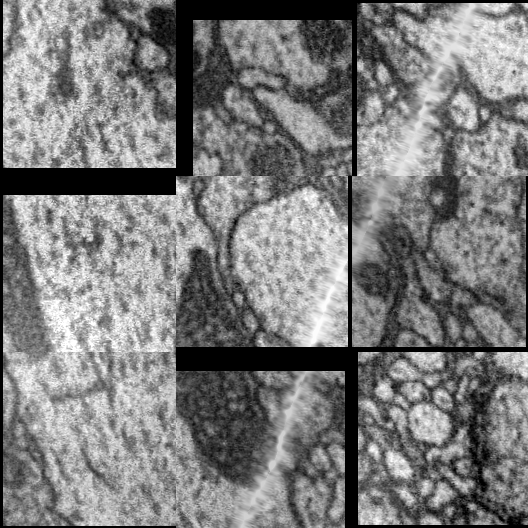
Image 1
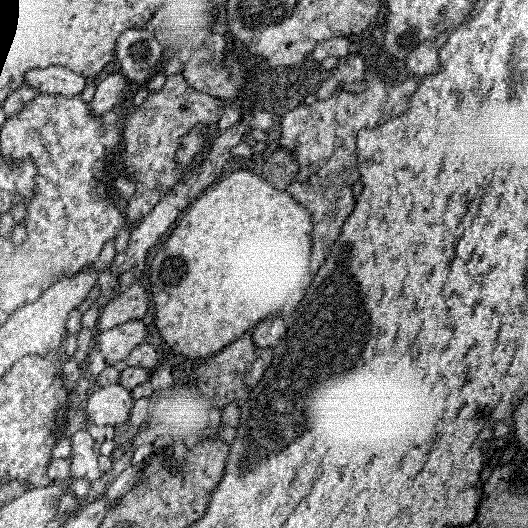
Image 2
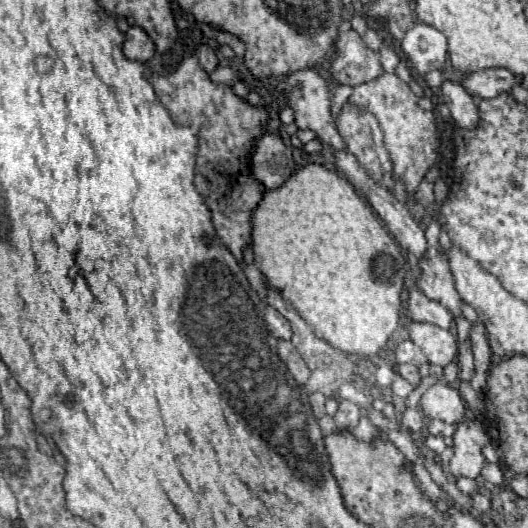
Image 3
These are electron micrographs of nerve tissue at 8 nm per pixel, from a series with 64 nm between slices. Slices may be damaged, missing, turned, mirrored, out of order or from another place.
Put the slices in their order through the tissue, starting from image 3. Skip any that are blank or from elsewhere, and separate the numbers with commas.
3, 2, 1

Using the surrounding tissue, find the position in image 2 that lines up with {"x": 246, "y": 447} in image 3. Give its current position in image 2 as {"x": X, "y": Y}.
{"x": 302, "y": 455}

